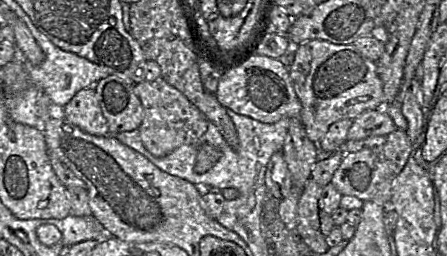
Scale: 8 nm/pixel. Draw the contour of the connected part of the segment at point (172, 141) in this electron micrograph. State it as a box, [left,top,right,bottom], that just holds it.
[134,78,209,157]

